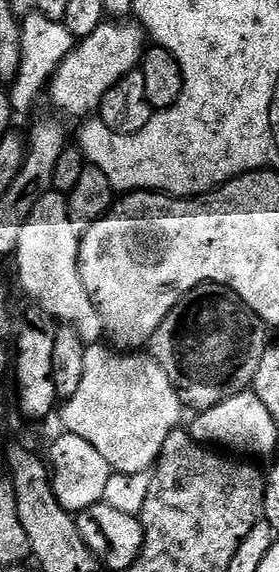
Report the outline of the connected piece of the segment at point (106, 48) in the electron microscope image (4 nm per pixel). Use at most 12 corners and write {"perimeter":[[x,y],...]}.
{"perimeter":[[104,20],[49,83],[71,118],[94,115],[143,61],[135,20]]}

